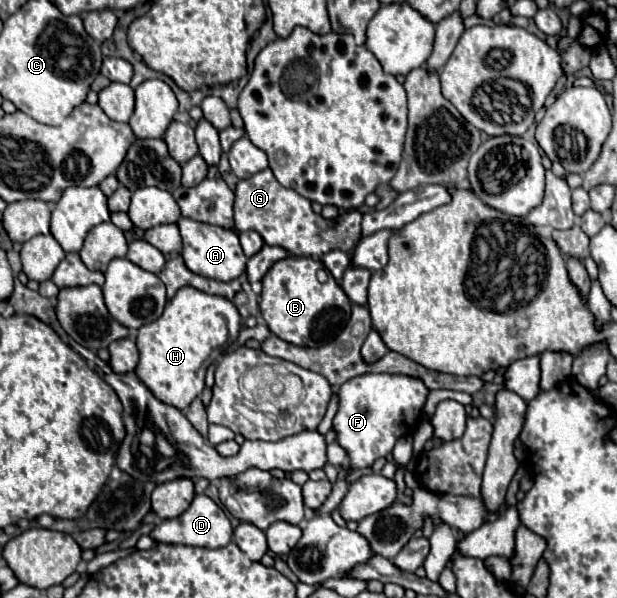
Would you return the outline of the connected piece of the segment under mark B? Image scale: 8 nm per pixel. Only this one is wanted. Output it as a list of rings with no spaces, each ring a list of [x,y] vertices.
[[[289,256],[275,262],[263,276],[259,308],[269,330],[281,340],[295,346],[323,346],[329,344],[349,322],[351,300],[329,274],[327,282],[317,280],[321,260],[309,256]]]

